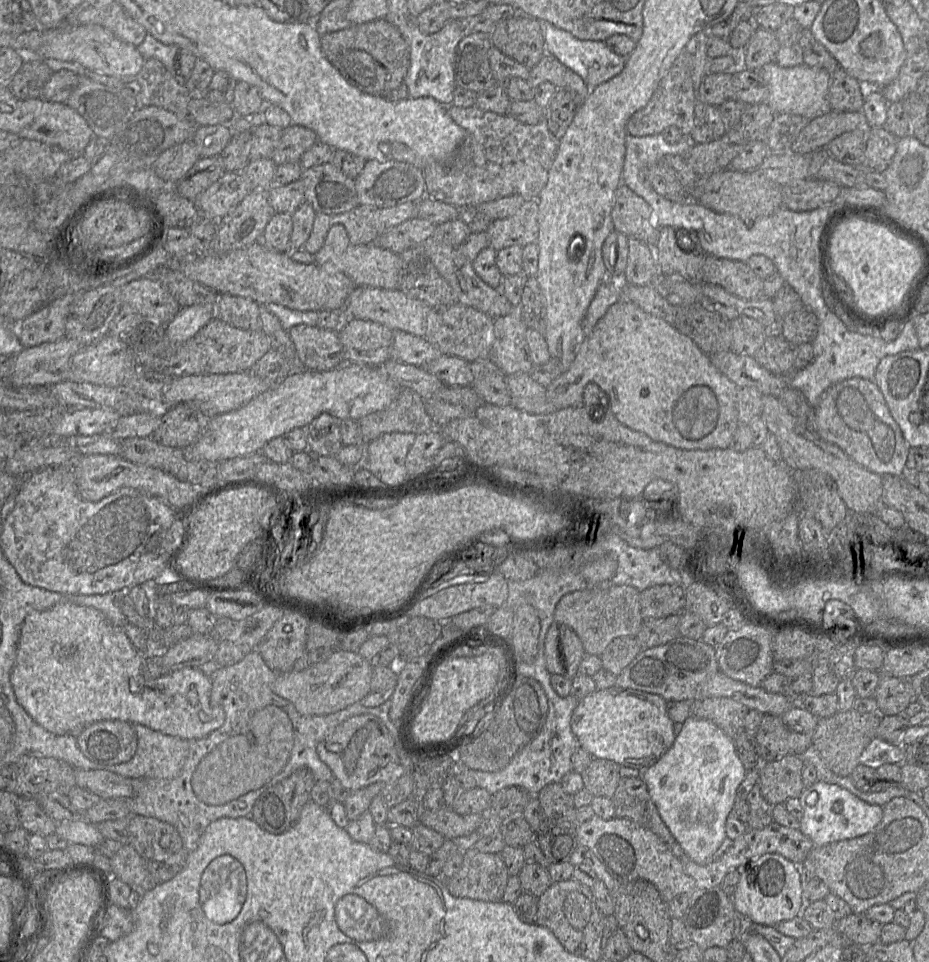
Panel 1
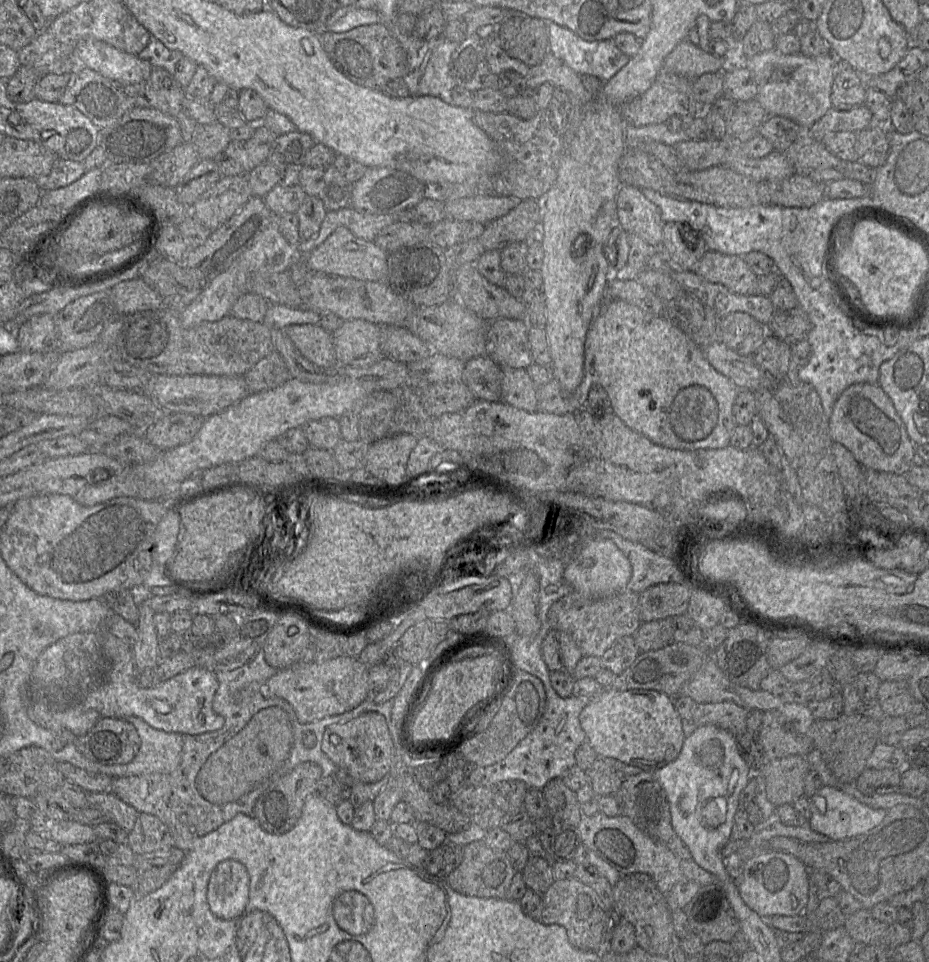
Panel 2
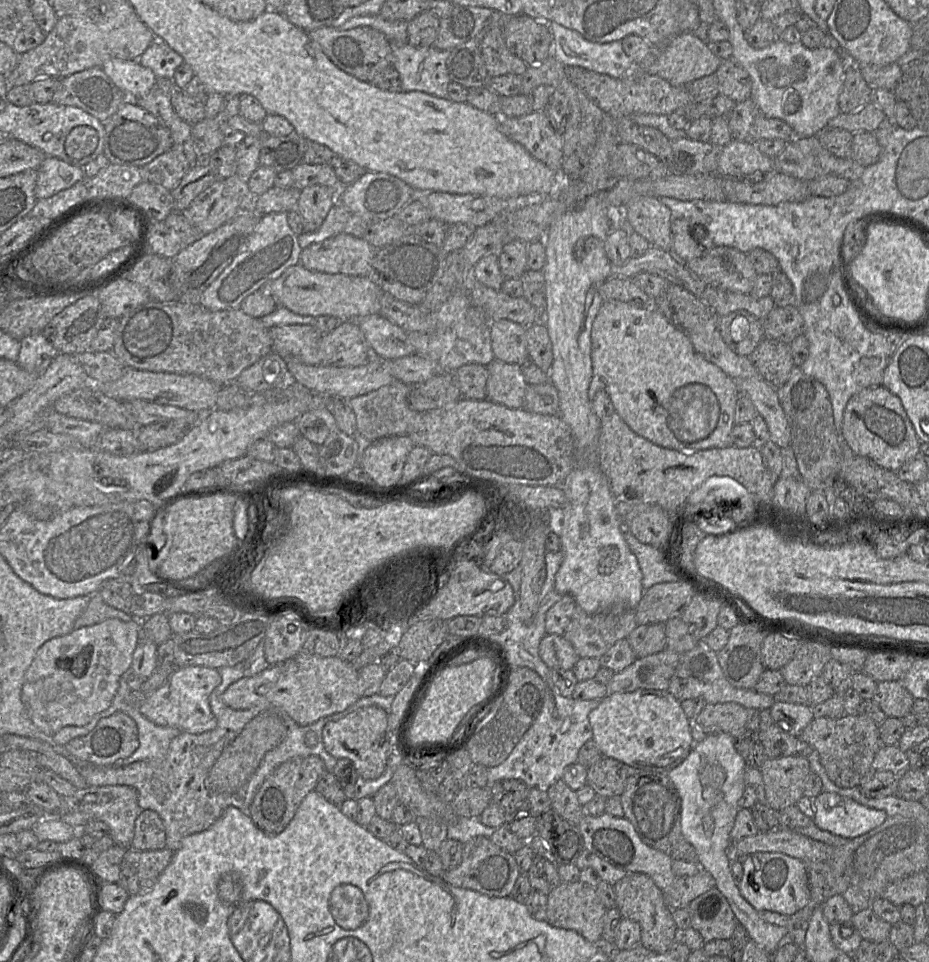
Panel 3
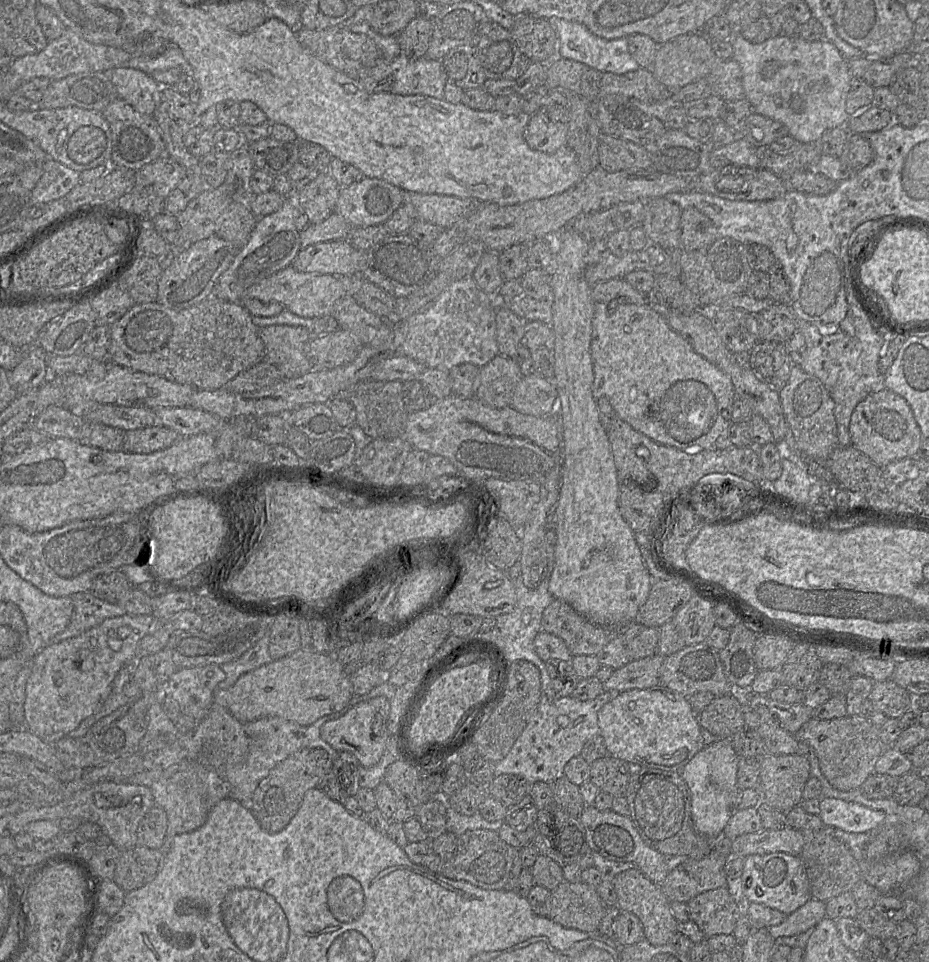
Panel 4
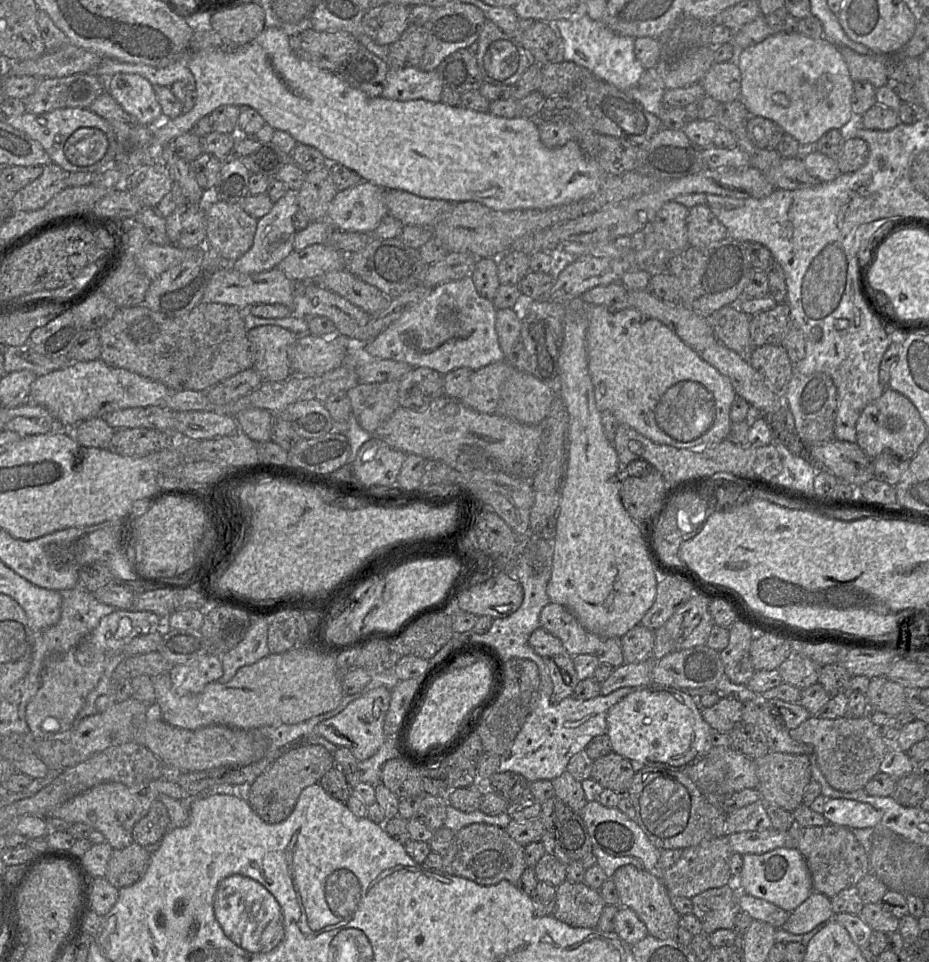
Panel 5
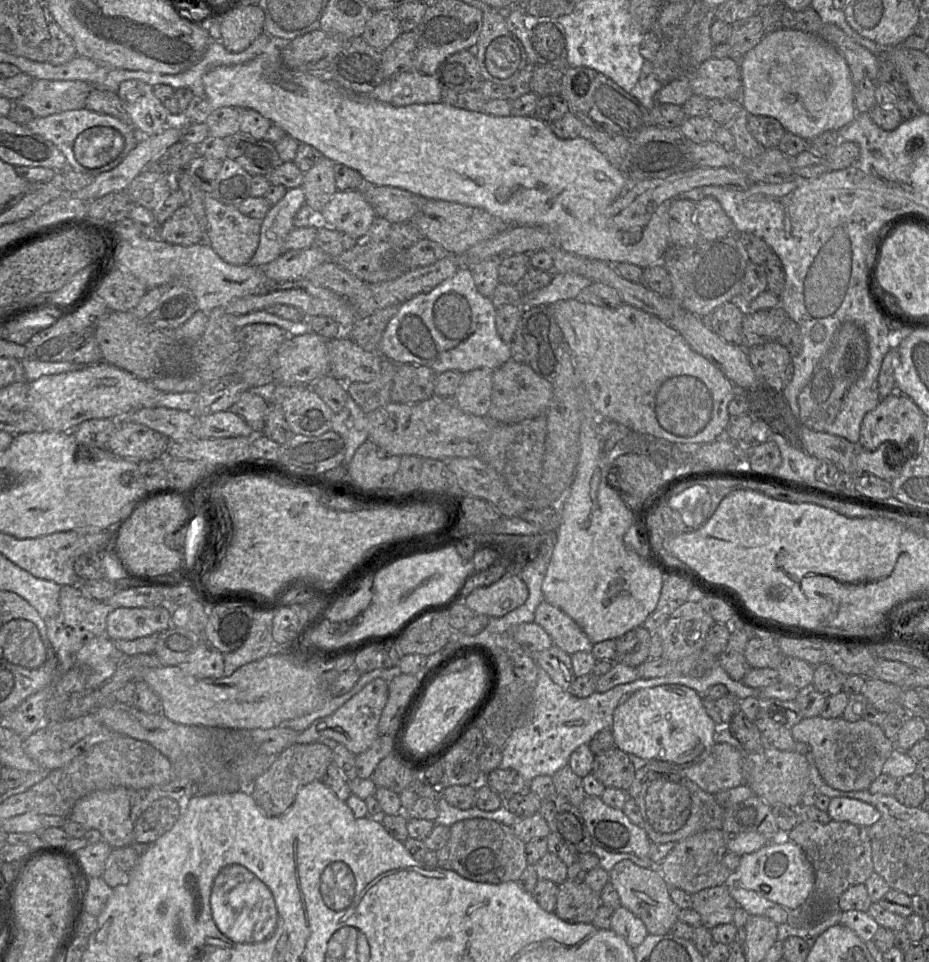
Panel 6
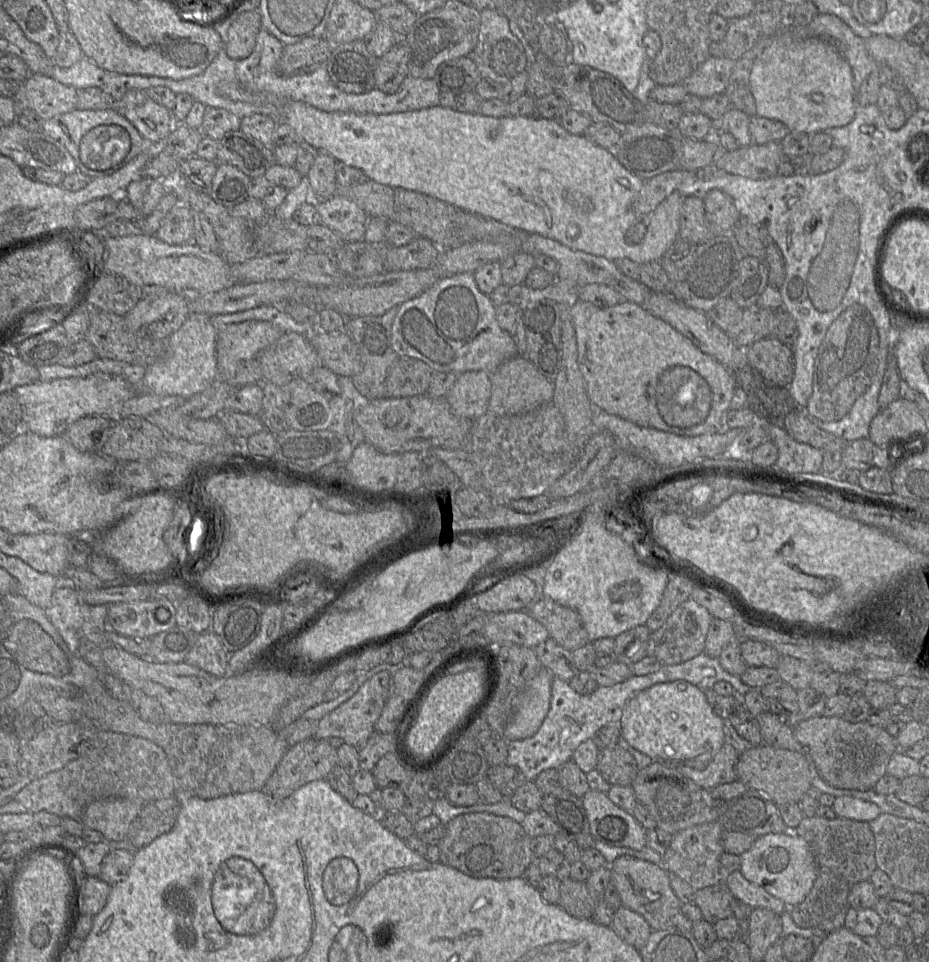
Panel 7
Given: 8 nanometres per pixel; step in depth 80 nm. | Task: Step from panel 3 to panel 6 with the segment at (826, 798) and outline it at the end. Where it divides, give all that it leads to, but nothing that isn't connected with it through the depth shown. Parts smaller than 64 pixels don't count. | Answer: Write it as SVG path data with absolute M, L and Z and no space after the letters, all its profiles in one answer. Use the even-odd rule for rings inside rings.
M834 797L826 810L832 820L848 822L869 828L881 819L881 813L871 804L861 800Z

